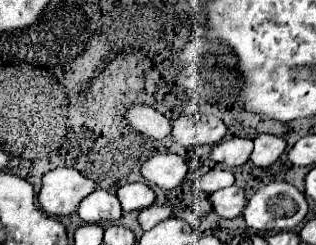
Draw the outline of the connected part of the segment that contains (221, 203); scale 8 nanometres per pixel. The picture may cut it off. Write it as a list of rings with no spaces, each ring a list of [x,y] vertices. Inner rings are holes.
[[[230,186],[230,188],[222,188],[218,192],[212,192],[208,196],[214,212],[222,218],[236,218],[242,214],[244,206],[246,206],[246,198],[244,198],[244,190],[240,190],[238,186]]]

